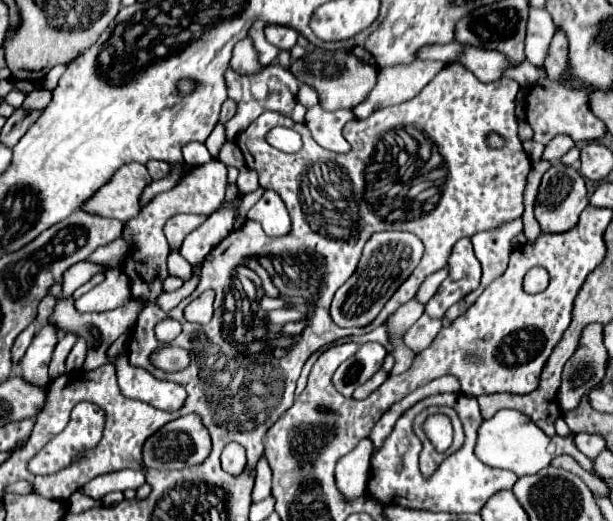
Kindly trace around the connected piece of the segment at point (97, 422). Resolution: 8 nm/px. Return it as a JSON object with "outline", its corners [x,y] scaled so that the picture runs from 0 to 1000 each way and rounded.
{"outline":[[[132,774],[119,785],[119,804],[109,823],[96,831],[64,873],[47,885],[47,900],[57,912],[80,912],[109,896],[122,869],[148,862],[162,850],[168,823],[168,789],[158,777]]]}

